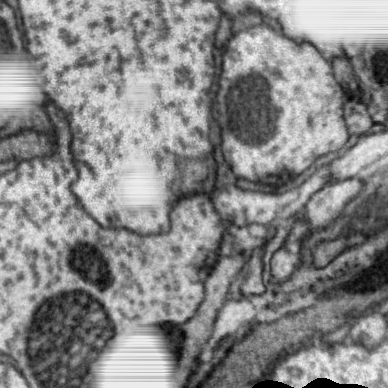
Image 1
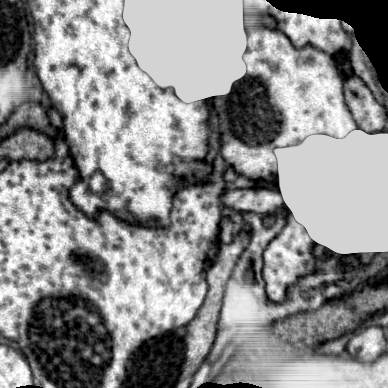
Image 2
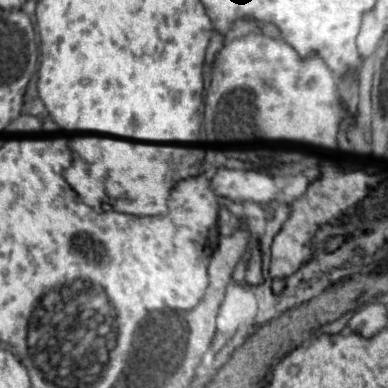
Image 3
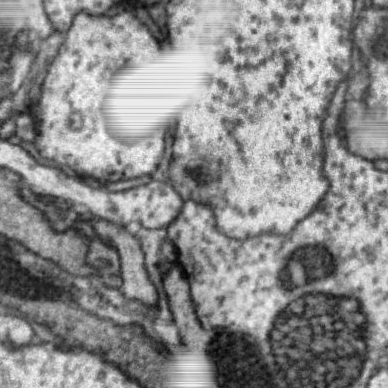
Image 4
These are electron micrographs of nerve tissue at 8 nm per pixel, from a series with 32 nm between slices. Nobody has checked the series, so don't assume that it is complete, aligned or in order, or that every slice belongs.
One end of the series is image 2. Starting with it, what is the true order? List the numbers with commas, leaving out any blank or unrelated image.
2, 3, 1, 4

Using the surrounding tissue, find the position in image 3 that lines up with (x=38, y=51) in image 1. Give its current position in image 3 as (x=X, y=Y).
(x=49, y=64)

